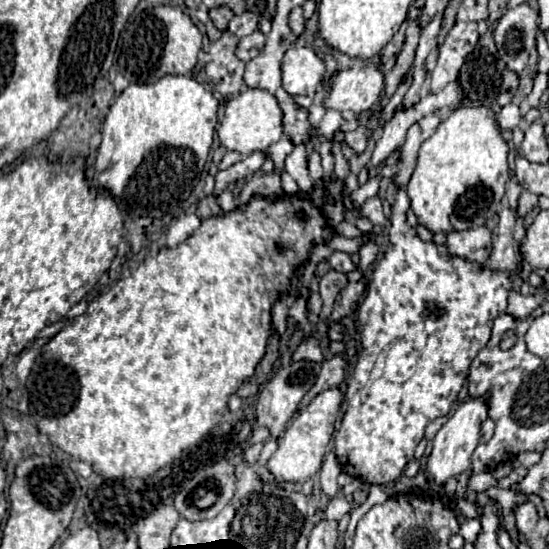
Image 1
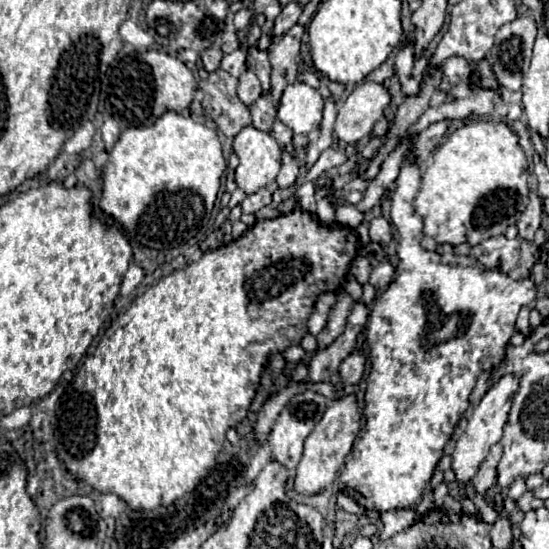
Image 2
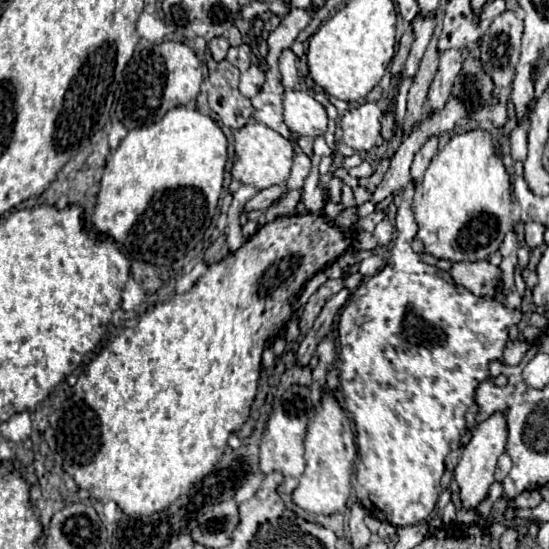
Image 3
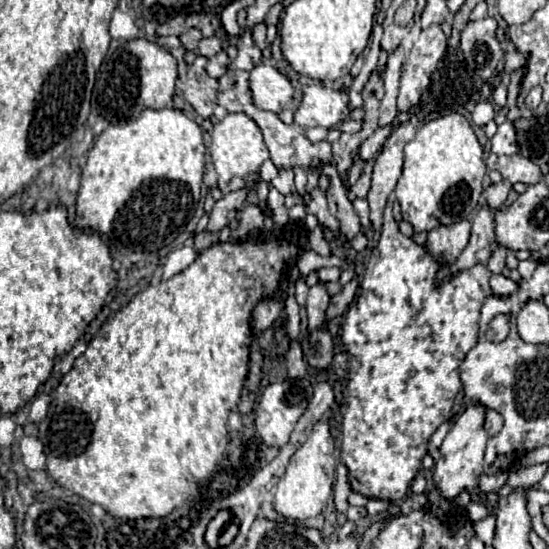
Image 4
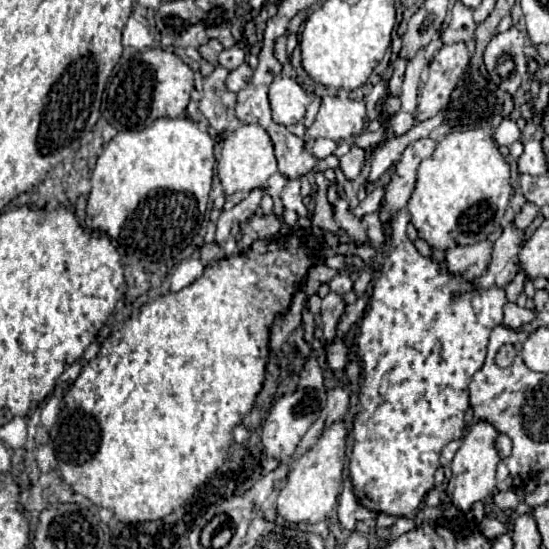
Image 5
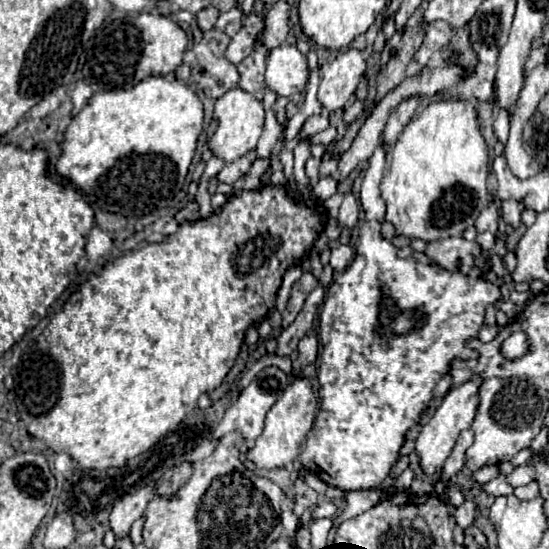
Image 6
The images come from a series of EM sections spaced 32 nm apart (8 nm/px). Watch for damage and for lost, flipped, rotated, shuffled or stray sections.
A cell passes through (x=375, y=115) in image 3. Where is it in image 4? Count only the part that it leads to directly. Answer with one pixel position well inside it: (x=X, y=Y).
(x=322, y=107)

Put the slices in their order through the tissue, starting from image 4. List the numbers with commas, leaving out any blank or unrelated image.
4, 5, 1, 3, 6, 2

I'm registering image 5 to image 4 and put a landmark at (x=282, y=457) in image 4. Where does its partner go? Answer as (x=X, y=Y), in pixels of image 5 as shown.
(x=286, y=465)

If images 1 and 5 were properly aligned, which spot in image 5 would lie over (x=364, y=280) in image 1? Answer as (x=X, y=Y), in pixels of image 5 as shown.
(x=364, y=301)

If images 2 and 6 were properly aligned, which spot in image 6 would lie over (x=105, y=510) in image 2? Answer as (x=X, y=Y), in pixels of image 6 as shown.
(x=58, y=468)

